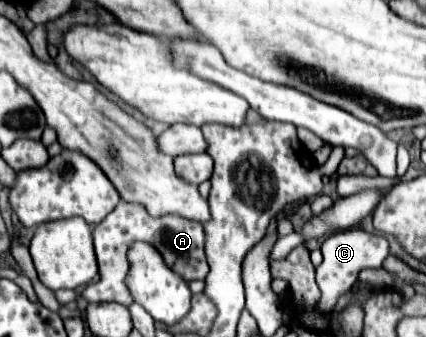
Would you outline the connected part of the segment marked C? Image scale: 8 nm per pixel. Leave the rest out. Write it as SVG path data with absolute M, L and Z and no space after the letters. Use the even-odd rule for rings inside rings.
M350 228L328 237L321 246L321 252L323 261L321 266L317 266L317 286L321 290L319 310L325 310L325 314L329 314L337 300L345 296L357 282L357 274L363 268L383 268L383 262L389 256L389 242L385 236L377 236L360 228Z

